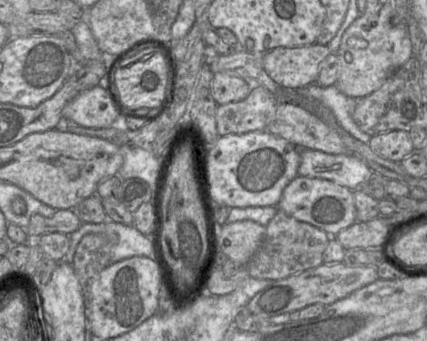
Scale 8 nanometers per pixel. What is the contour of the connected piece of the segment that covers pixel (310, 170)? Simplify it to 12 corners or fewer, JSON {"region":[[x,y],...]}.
{"region":[[300,149],[299,176],[354,191],[372,172],[354,154]]}

